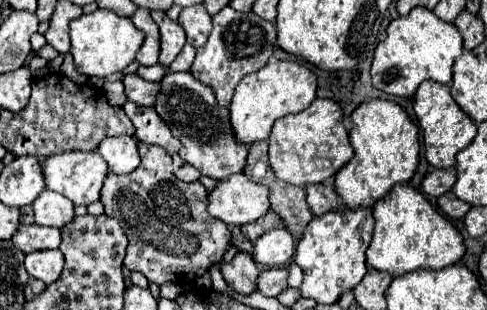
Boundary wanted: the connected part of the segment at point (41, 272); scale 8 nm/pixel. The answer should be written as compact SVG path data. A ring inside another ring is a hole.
M60 249L26 255L26 271L32 277L44 281L46 285L54 283L60 277L62 267L64 267L64 255Z

